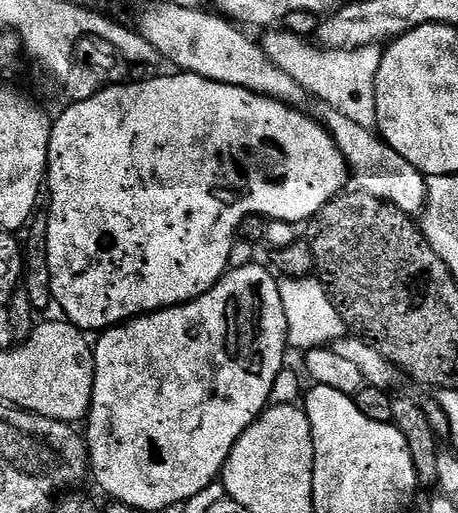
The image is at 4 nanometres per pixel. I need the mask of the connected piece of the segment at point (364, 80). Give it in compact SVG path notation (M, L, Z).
M273 29L266 35L269 36L263 39L263 46L267 57L271 57L271 61L275 61L275 65L287 73L287 77L299 81L301 88L314 100L331 105L331 109L339 109L339 113L343 113L343 117L351 117L355 125L376 128L373 83L377 79L383 54L380 46L356 48L354 51L331 51L284 29Z

